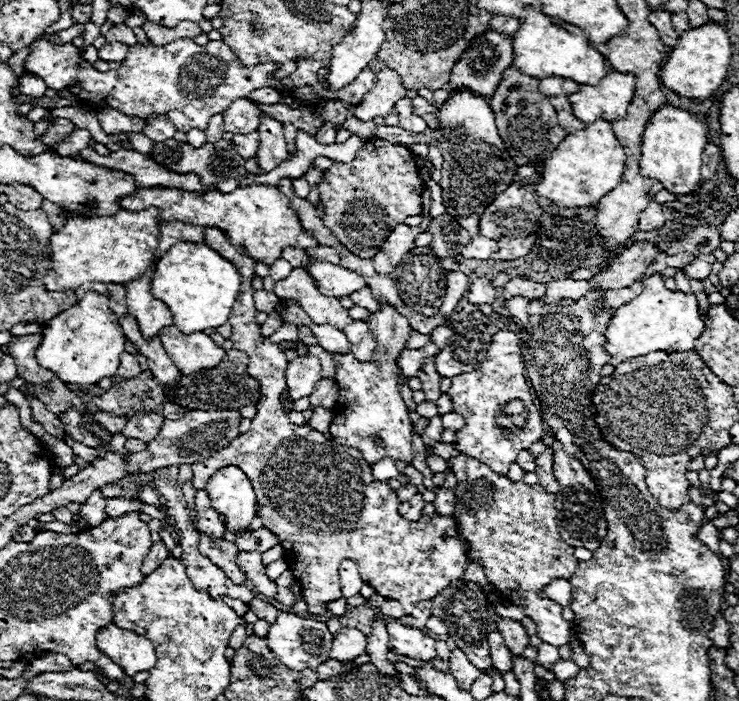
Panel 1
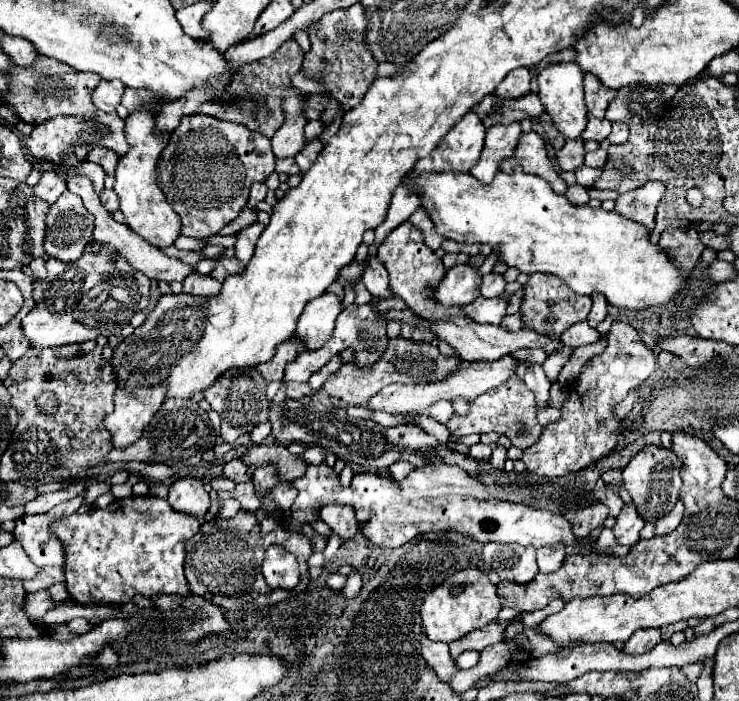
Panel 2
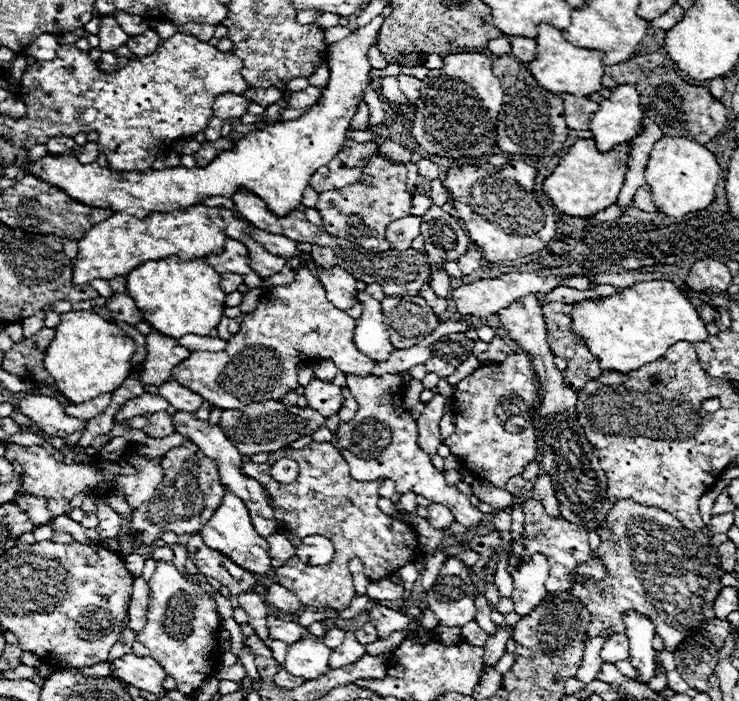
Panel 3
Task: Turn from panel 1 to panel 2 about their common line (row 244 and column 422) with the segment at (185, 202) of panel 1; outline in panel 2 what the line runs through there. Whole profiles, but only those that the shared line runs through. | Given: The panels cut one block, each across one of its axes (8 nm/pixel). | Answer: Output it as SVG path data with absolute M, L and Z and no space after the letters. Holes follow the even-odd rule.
M404 222L400 224L400 228L396 228L396 232L390 232L388 240L380 244L378 256L388 270L390 290L394 292L394 296L402 298L408 308L420 312L420 316L464 316L462 308L440 308L438 304L432 304L432 296L424 296L428 284L438 284L446 276L446 268L442 260L434 256L434 252L428 252L428 248L424 248L422 236L420 232L416 232L416 228L412 228L412 224Z

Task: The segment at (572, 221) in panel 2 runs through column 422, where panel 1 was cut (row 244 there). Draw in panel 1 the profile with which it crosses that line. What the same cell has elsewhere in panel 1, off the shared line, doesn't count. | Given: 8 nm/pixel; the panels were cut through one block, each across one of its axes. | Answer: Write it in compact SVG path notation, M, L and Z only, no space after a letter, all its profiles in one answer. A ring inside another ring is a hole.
M178 242L172 246L156 264L152 294L168 304L174 324L186 332L202 332L204 328L222 326L232 310L232 304L238 296L240 274L232 262L222 258L208 244L194 242Z

